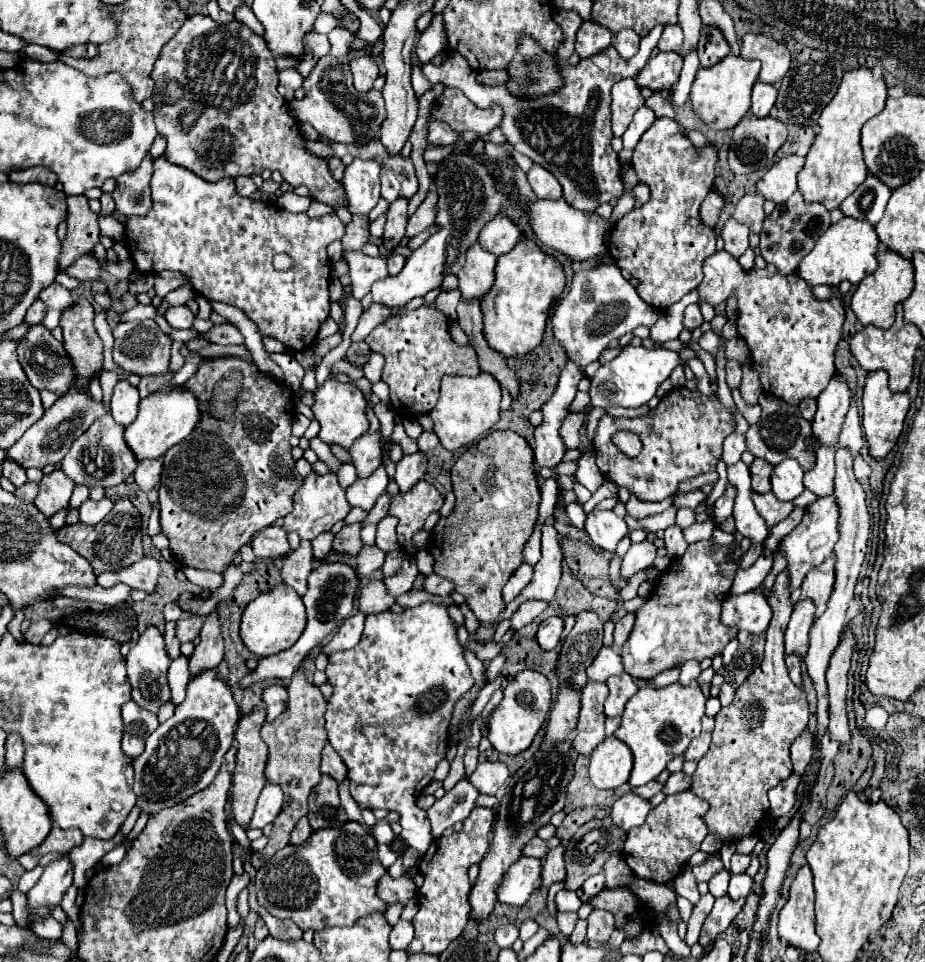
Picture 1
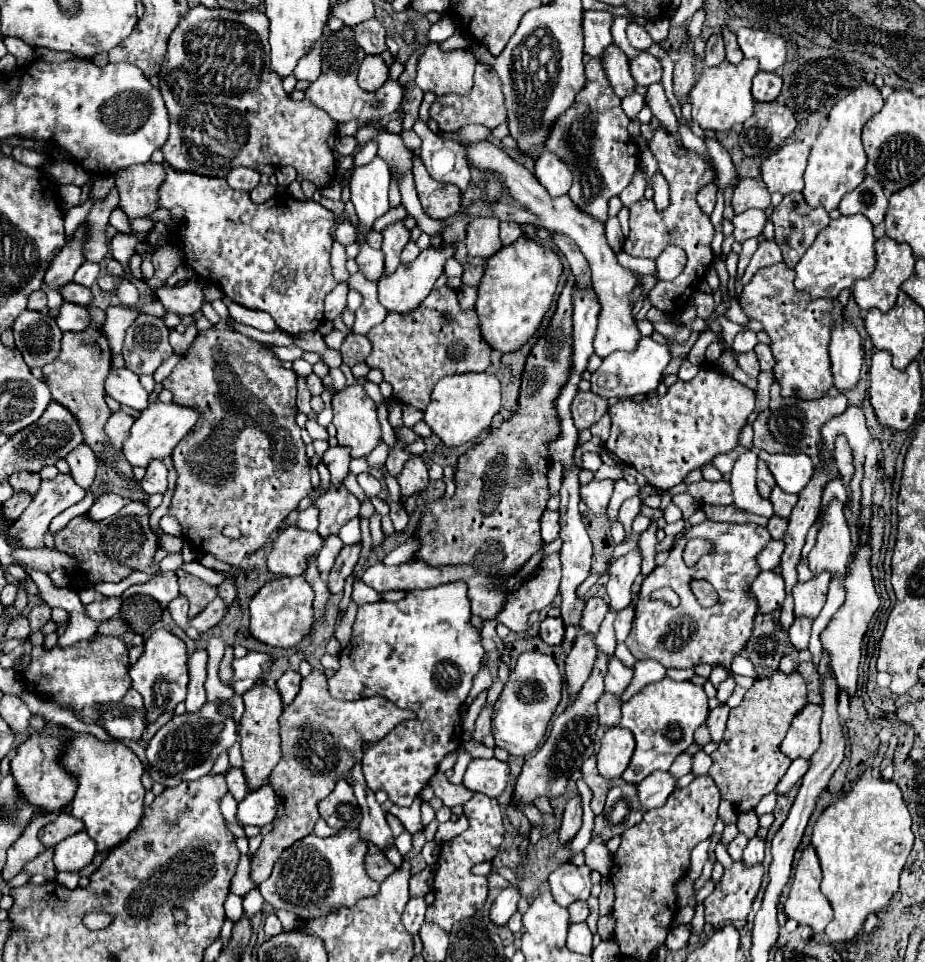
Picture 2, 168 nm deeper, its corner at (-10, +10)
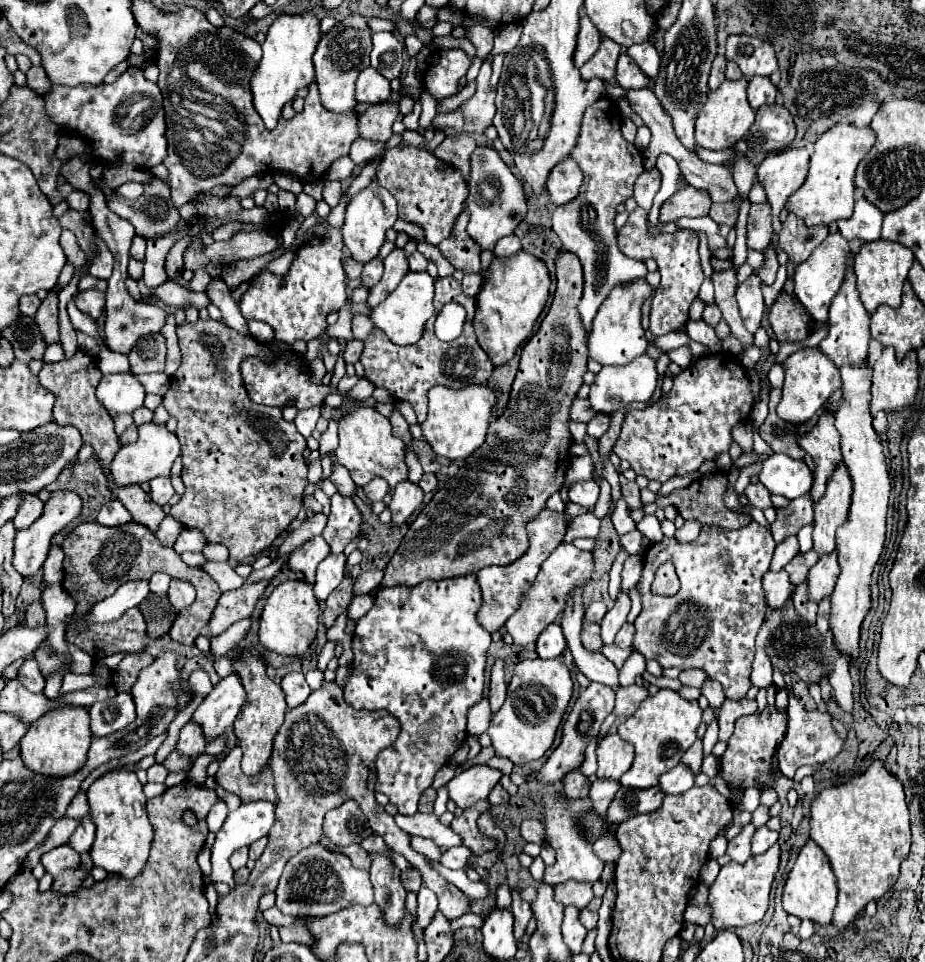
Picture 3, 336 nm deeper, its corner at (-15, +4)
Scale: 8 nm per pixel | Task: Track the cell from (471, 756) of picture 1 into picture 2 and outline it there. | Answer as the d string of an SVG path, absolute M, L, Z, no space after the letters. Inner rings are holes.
M482 707L482 713L480 713L478 721L476 721L476 729L474 729L474 735L472 735L472 739L474 739L476 743L482 743L484 737L492 735L490 717L492 717L492 709L490 709L490 707Z

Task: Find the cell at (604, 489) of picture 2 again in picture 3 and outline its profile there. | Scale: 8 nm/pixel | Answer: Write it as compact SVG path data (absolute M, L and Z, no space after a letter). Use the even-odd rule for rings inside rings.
M593 479L571 483L567 489L567 497L571 503L583 505L583 507L593 507L599 499L599 485Z

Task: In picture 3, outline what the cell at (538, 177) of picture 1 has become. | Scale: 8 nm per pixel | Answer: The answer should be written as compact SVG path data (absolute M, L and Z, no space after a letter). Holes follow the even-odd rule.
M565 159L559 167L553 167L547 179L547 191L555 205L565 205L575 199L579 187L583 183L583 171L573 159Z

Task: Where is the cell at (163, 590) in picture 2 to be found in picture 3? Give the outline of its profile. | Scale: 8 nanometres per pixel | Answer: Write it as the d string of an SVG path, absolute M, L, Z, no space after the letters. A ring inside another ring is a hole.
M163 571L155 573L151 579L149 579L149 585L151 585L151 591L157 593L157 595L167 595L167 587L169 587L169 581L171 577Z

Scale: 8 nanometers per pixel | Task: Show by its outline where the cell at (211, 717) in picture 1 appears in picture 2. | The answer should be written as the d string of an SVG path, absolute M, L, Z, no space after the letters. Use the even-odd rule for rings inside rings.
M224 699L206 701L206 703L202 705L202 709L196 711L196 713L188 713L188 711L186 711L186 713L182 713L182 715L174 715L174 717L172 717L164 727L160 727L160 729L156 731L156 735L144 745L144 749L146 749L146 761L148 761L148 765L150 765L148 775L152 777L154 783L160 783L164 789L170 789L170 787L178 787L178 785L184 783L184 781L198 781L200 777L204 777L204 775L208 775L208 773L212 771L212 767L214 767L218 755L220 755L222 751L228 751L228 749L234 745L234 741L236 741L236 731L238 731L238 725L236 725L236 721L232 719L232 715L222 715L222 711L220 711L222 703L224 703Z

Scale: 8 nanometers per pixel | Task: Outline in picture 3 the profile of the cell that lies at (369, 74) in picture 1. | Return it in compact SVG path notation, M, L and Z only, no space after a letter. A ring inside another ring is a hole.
M371 67L361 71L357 79L357 93L355 93L357 103L365 103L365 105L383 103L389 99L389 93L391 93L389 81L383 79L383 75L379 75L377 71L371 71Z

